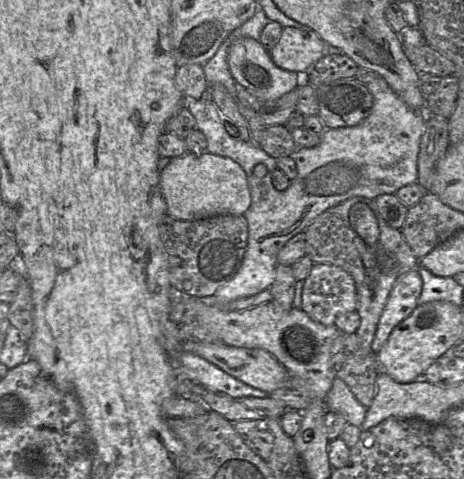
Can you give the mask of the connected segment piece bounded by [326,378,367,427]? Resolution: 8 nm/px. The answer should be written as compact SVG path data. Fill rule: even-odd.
M335 378L331 390L326 396L328 411L345 417L348 423L360 427L366 417L367 409L360 404L354 394L340 378Z

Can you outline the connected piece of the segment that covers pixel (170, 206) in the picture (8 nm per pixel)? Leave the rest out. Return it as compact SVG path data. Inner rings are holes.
M207 151L203 153L187 152L184 155L171 158L168 165L160 171L160 188L167 204L167 215L178 220L192 221L217 215L243 215L251 205L249 185L243 168L229 157L215 155Z

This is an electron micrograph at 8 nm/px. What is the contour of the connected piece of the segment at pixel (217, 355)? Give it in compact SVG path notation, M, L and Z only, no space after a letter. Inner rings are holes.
M184 341L181 345L181 351L201 356L232 377L269 395L276 390L287 387L291 379L290 373L282 364L272 354L261 348L240 348L222 342Z

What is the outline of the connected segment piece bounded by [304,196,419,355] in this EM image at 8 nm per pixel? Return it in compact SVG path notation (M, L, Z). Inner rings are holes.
M357 196L343 201L316 217L304 232L306 255L314 263L340 267L354 279L357 289L356 310L361 320L356 336L361 354L370 354L390 292L400 276L418 269L419 259L413 254L401 230L387 225L375 199Z

